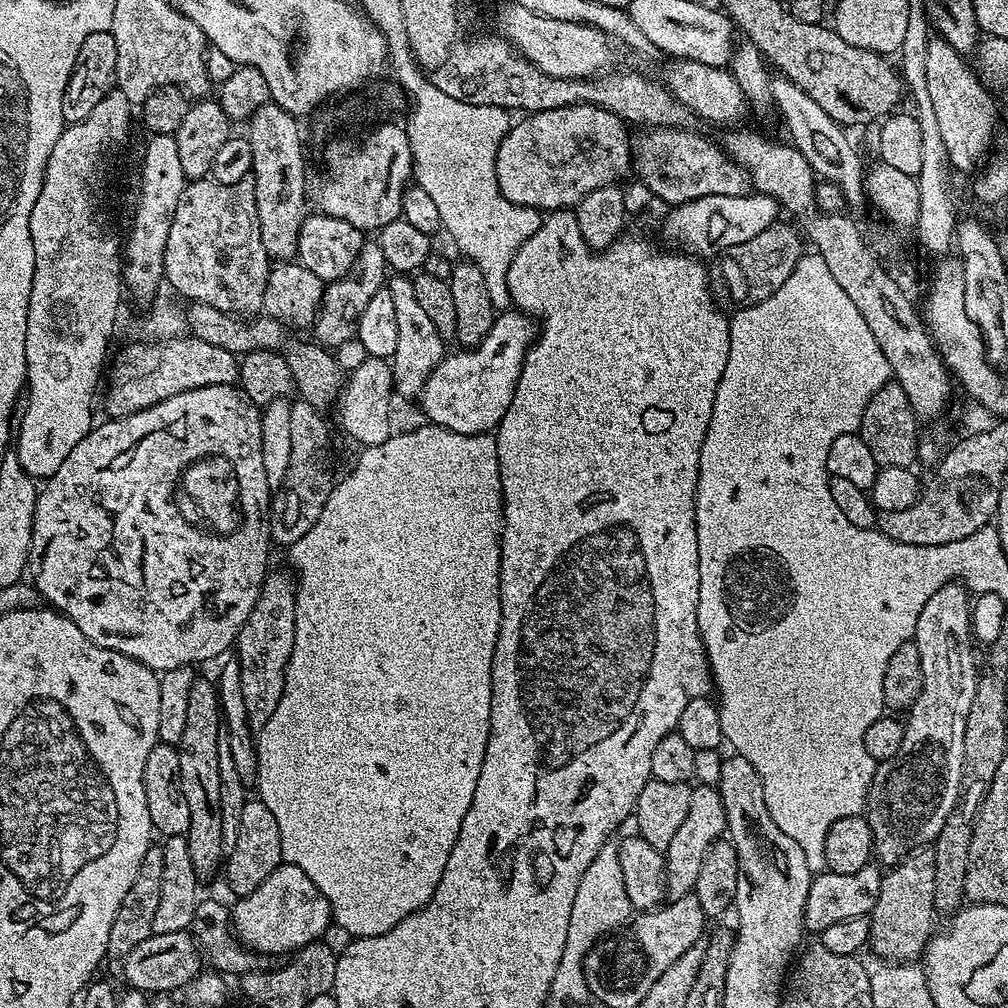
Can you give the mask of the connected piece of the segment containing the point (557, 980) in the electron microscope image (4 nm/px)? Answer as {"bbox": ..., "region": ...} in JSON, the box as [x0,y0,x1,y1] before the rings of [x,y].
{"bbox":[553,842,634,1004],"region":[[[609,842],[598,850],[598,858],[590,862],[582,882],[578,882],[578,894],[574,894],[574,906],[570,909],[570,930],[566,930],[566,950],[562,950],[562,962],[558,962],[558,974],[554,974],[553,1001],[560,1004],[576,1004],[589,999],[588,979],[584,977],[584,957],[589,950],[609,934],[628,923],[634,909],[626,898],[626,885],[622,882],[622,865],[618,862],[618,847]]]}

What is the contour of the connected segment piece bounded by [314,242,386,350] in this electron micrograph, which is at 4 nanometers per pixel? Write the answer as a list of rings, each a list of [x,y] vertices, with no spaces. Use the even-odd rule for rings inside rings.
[[[366,242],[354,262],[354,266],[342,278],[329,280],[325,283],[322,302],[316,311],[314,329],[316,328],[315,343],[321,348],[335,350],[342,342],[356,339],[358,318],[362,318],[362,310],[370,303],[370,298],[378,294],[378,290],[386,284],[386,265],[382,258],[382,246],[375,242]]]

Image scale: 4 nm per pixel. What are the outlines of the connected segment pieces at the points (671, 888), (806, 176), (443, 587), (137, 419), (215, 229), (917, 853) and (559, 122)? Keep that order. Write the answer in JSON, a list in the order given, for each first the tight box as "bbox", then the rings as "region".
[{"bbox":[664,784,728,901],"region":[[[696,784],[690,794],[690,810],[682,826],[678,826],[674,838],[670,838],[668,850],[664,853],[666,870],[666,896],[669,901],[689,895],[698,882],[698,869],[702,867],[702,858],[710,850],[715,840],[725,835],[728,823],[720,788],[710,784]]]},{"bbox":[722,126,818,216],"region":[[[736,126],[722,139],[722,147],[738,162],[752,180],[752,188],[757,192],[764,192],[767,196],[775,196],[785,213],[793,212],[796,216],[808,216],[817,211],[816,186],[818,177],[813,172],[810,162],[802,158],[802,154],[791,143],[775,144],[756,132],[750,132],[745,126]]]},{"bbox":[255,422,504,937],"region":[[[424,422],[421,428],[412,428],[409,432],[397,431],[381,445],[370,445],[363,449],[357,458],[357,468],[337,483],[332,489],[326,506],[322,506],[322,514],[318,514],[318,522],[298,538],[290,546],[292,552],[292,568],[294,583],[296,585],[296,609],[294,610],[294,650],[290,654],[288,669],[284,675],[284,689],[282,690],[282,702],[278,702],[274,709],[274,715],[270,722],[262,726],[262,730],[255,737],[257,754],[257,774],[255,781],[260,784],[258,798],[278,818],[278,834],[282,838],[282,861],[286,864],[298,866],[314,886],[330,902],[332,907],[332,919],[335,927],[345,928],[349,937],[377,936],[386,934],[398,922],[402,922],[410,914],[414,914],[434,894],[438,882],[442,878],[442,870],[446,870],[446,858],[450,858],[450,850],[454,850],[454,842],[458,838],[458,830],[462,830],[462,818],[466,818],[466,810],[474,802],[474,786],[478,786],[478,774],[482,774],[482,762],[486,754],[486,742],[490,734],[490,698],[492,697],[492,663],[494,662],[494,650],[498,642],[498,630],[500,629],[500,534],[504,522],[504,495],[500,489],[500,467],[498,466],[498,450],[496,449],[495,435],[487,432],[479,432],[473,436],[463,436],[457,432],[451,432],[440,425]]]},{"bbox":[30,384,273,674],"region":[[[219,384],[218,386],[202,386],[198,390],[186,390],[182,394],[174,394],[174,398],[166,398],[166,402],[158,402],[154,406],[150,406],[141,412],[135,412],[129,416],[108,418],[105,419],[105,424],[97,423],[92,431],[86,434],[86,438],[82,438],[82,442],[78,442],[78,446],[74,446],[74,450],[70,450],[70,455],[66,457],[66,462],[62,462],[62,466],[58,466],[58,470],[54,475],[47,477],[47,479],[43,481],[44,486],[42,484],[42,487],[39,489],[37,506],[34,510],[33,518],[30,576],[32,572],[33,577],[31,576],[31,579],[34,581],[36,589],[40,591],[41,597],[43,597],[55,611],[63,612],[64,615],[69,616],[74,622],[74,626],[78,626],[78,630],[82,630],[82,634],[86,634],[86,638],[90,638],[98,646],[120,652],[123,656],[131,657],[132,660],[140,660],[157,674],[169,672],[178,666],[196,666],[199,660],[212,660],[215,656],[220,655],[220,657],[223,657],[225,655],[223,652],[226,651],[227,648],[229,651],[229,649],[235,645],[236,635],[242,630],[246,618],[250,618],[250,610],[254,610],[254,602],[258,602],[258,594],[264,584],[264,577],[267,576],[270,571],[270,565],[268,565],[268,544],[271,545],[273,539],[272,531],[268,525],[268,517],[270,515],[270,489],[268,479],[266,478],[266,469],[262,466],[261,415],[261,409],[246,395],[243,388],[236,384]]]},{"bbox":[164,177,270,318],"region":[[[254,177],[242,182],[223,184],[211,178],[185,183],[174,222],[170,222],[170,238],[166,238],[164,278],[167,287],[188,296],[189,301],[206,302],[218,310],[248,318],[265,307],[264,295],[270,271],[270,258],[258,234],[258,202],[254,202]]]},{"bbox":[868,846,935,962],"region":[[[932,846],[907,852],[897,864],[883,873],[878,902],[868,916],[870,934],[868,944],[875,955],[893,962],[912,962],[923,957],[924,949],[933,935],[935,850]]]},{"bbox":[496,104,634,210],"region":[[[571,104],[545,112],[534,112],[513,123],[502,138],[496,155],[496,181],[500,193],[518,206],[537,210],[568,210],[586,194],[607,184],[616,184],[634,164],[634,144],[628,141],[629,125],[597,104]]]}]

